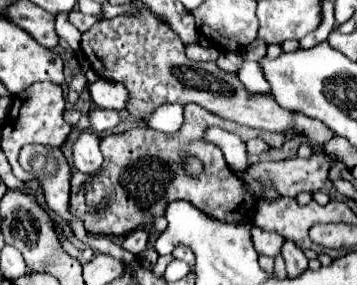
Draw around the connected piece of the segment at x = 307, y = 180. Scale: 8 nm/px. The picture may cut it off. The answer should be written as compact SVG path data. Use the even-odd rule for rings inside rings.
M313 154L309 160L293 158L293 160L283 160L283 162L259 162L259 164L251 164L245 174L241 174L241 172L235 172L235 174L239 174L245 180L245 184L249 186L249 190L257 198L261 198L261 188L269 186L269 184L273 184L279 190L281 196L295 198L299 192L317 192L325 184L327 172L329 172L329 168L333 164L335 164L333 156L329 156L329 154Z

